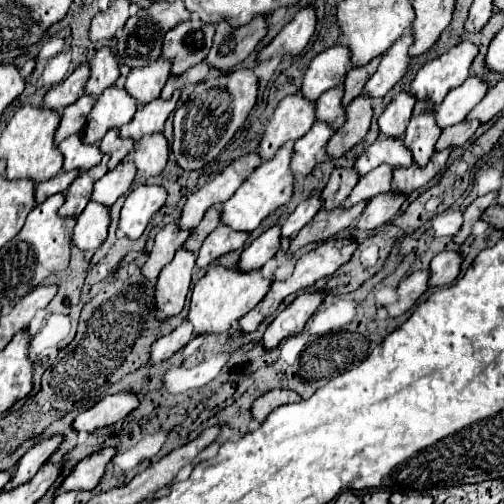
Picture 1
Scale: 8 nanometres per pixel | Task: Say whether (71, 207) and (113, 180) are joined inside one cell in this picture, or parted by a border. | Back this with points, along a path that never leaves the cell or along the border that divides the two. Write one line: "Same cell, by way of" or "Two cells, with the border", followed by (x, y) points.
Two cells, with the border (91, 200), (94, 183), (97, 183), (98, 179), (101, 179), (104, 175), (106, 175), (106, 173), (109, 170)

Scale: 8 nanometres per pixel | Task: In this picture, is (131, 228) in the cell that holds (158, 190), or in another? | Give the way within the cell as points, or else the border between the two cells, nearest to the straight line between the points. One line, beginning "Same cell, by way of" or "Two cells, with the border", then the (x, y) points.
Same cell, by way of (143, 213)

